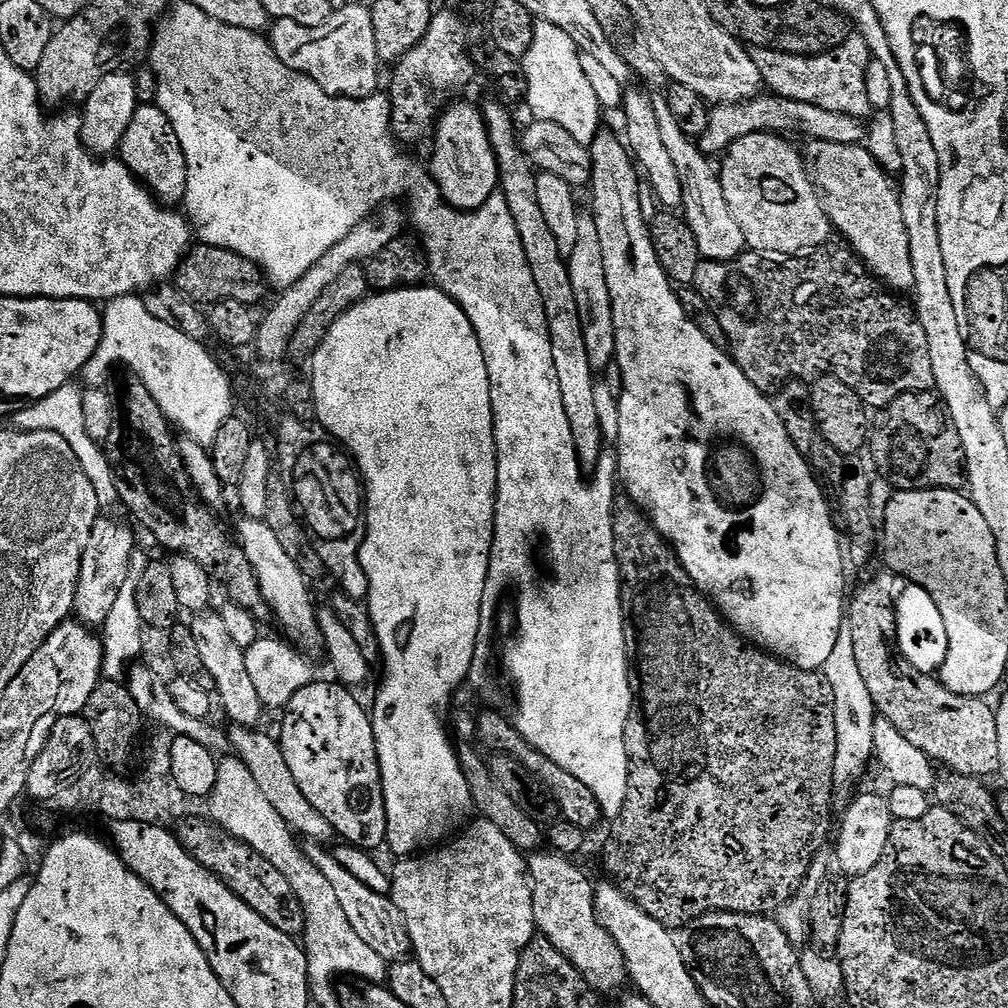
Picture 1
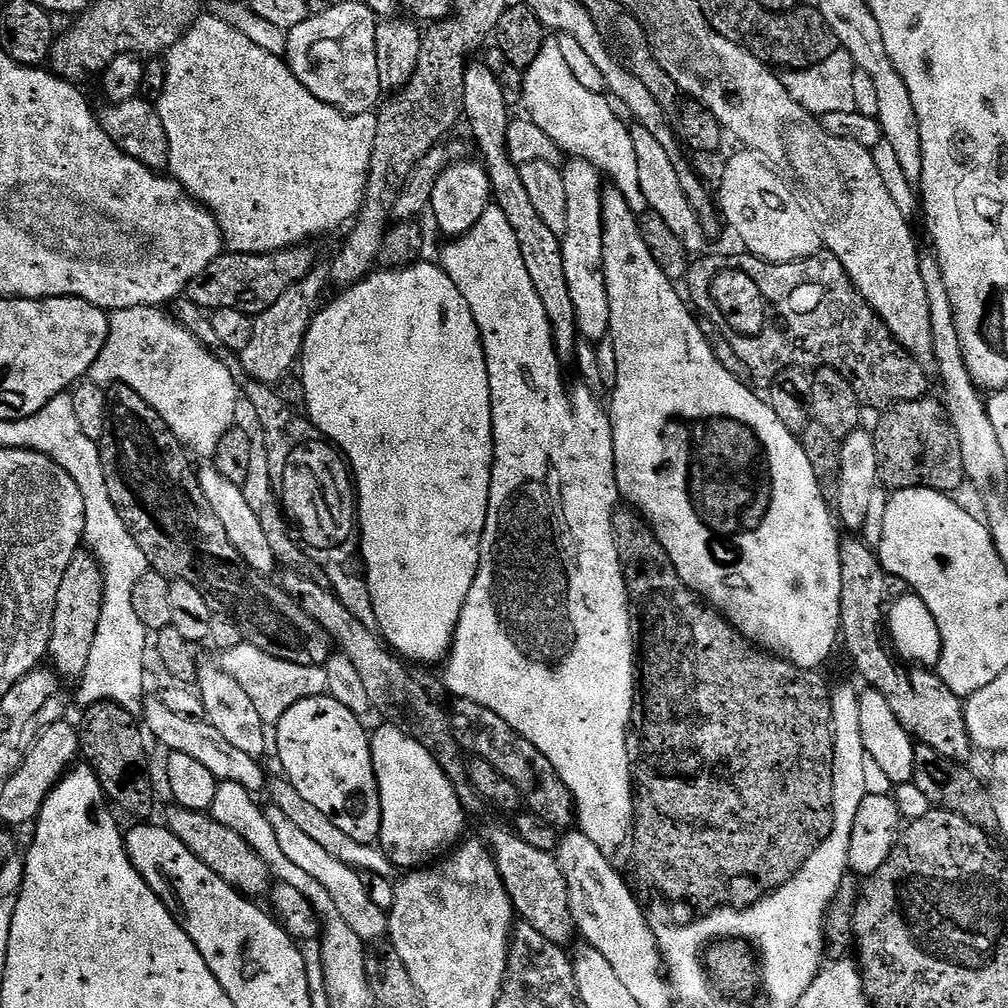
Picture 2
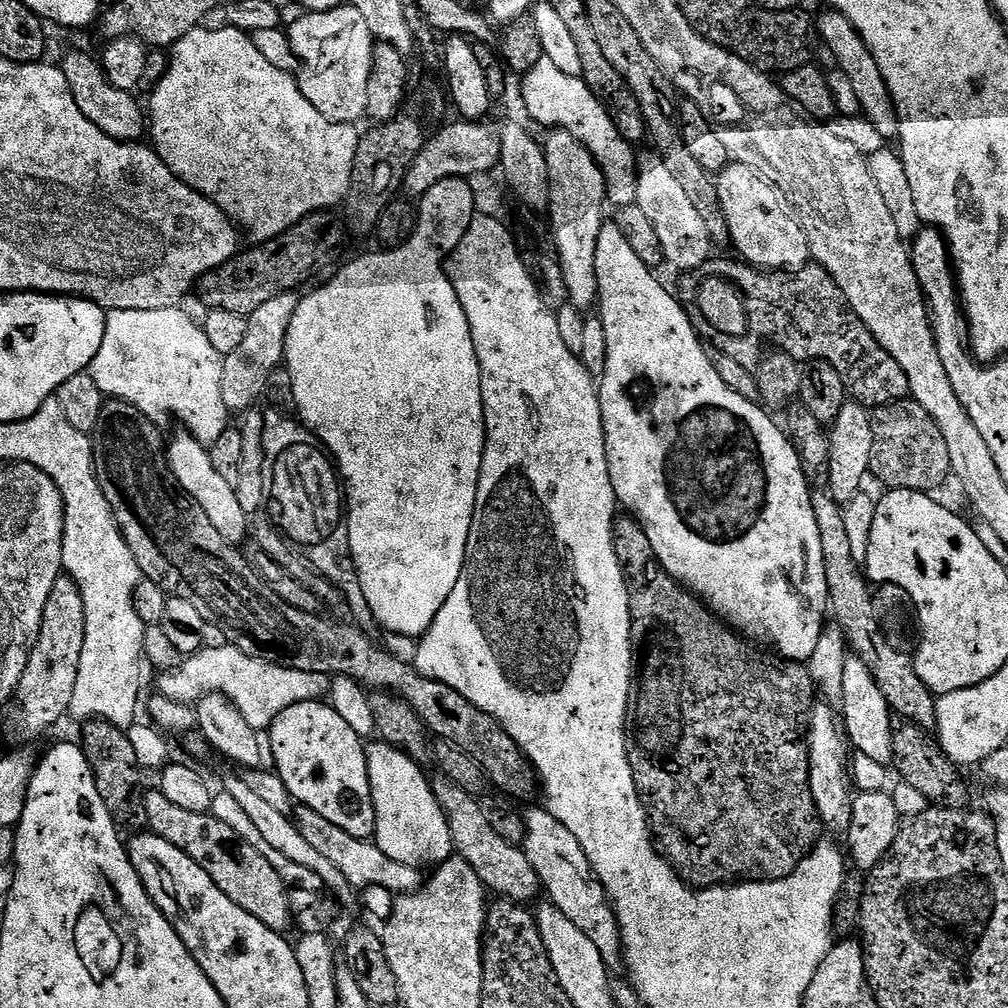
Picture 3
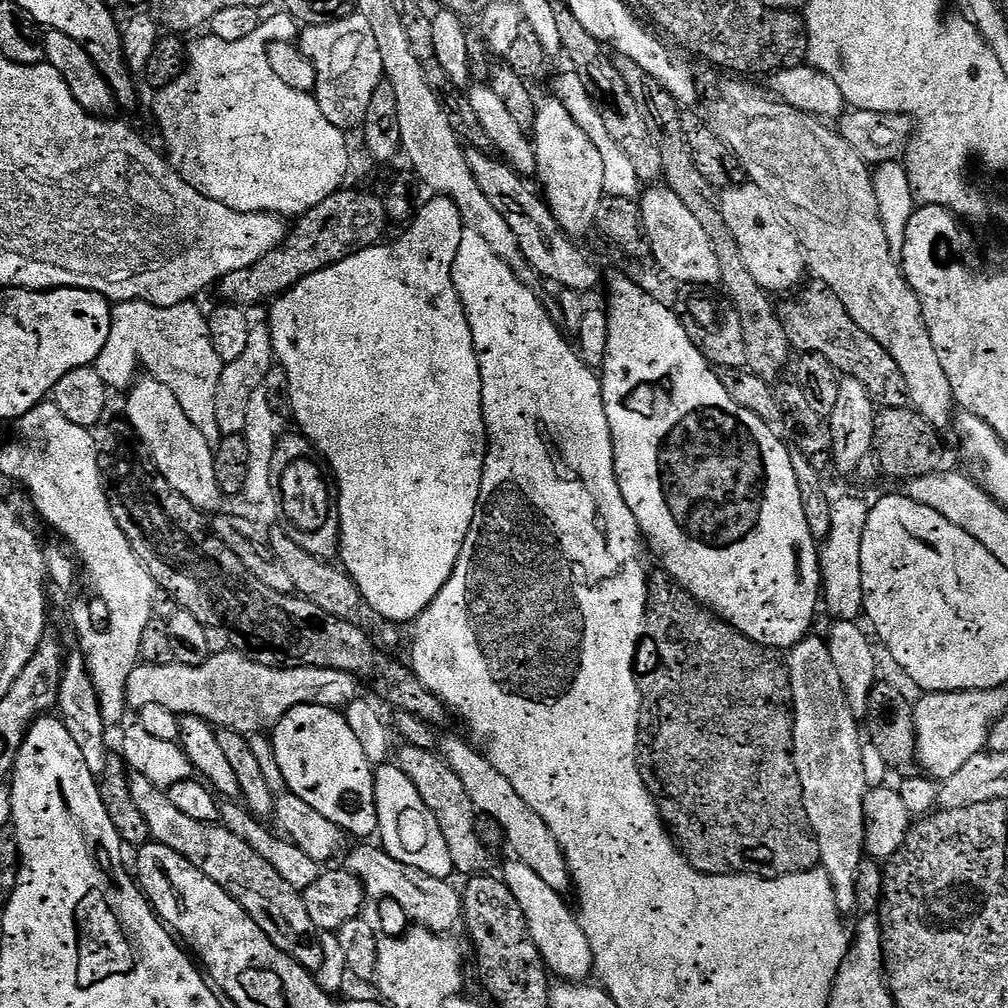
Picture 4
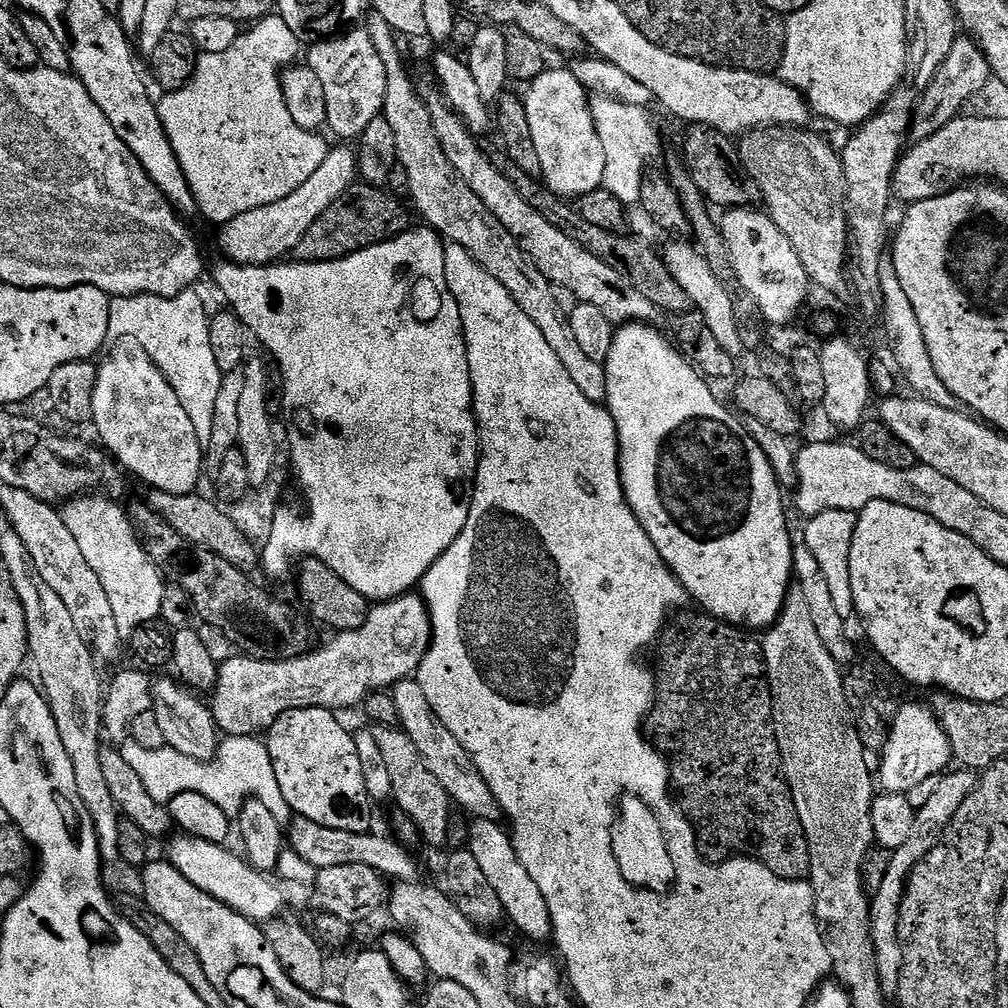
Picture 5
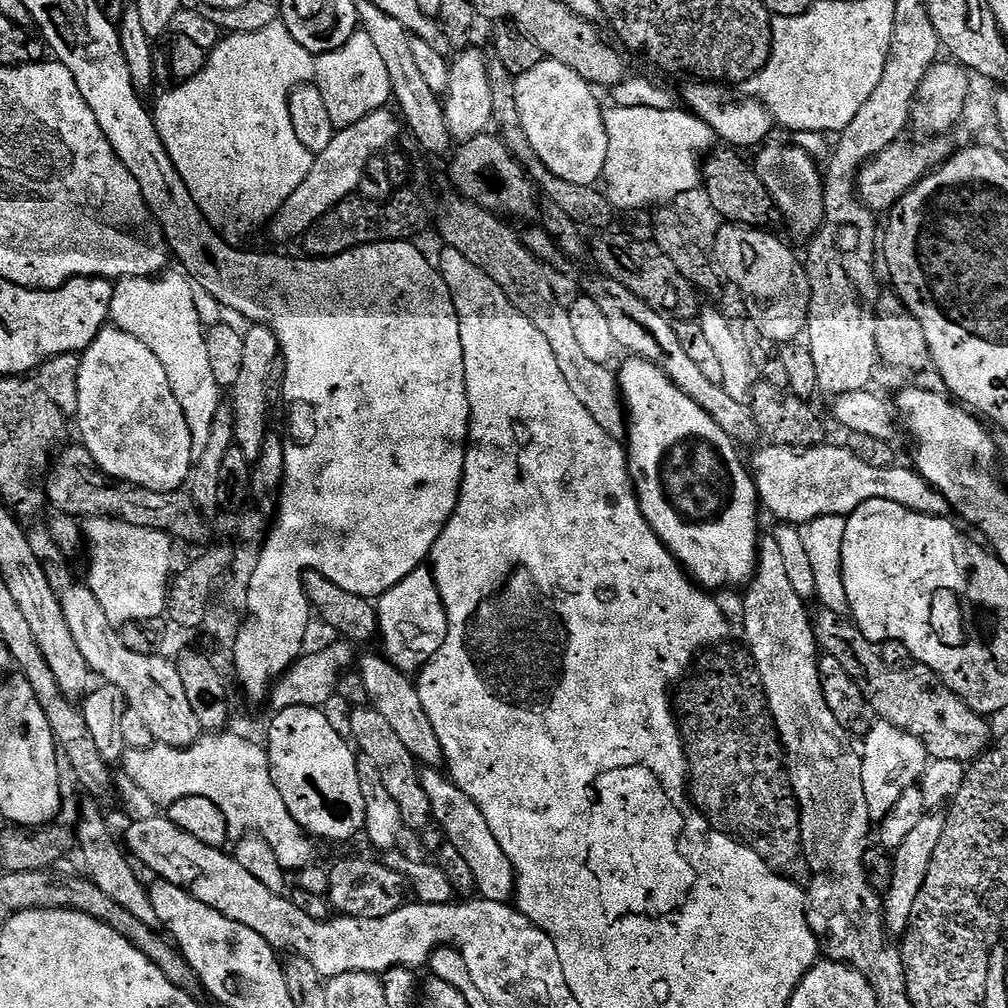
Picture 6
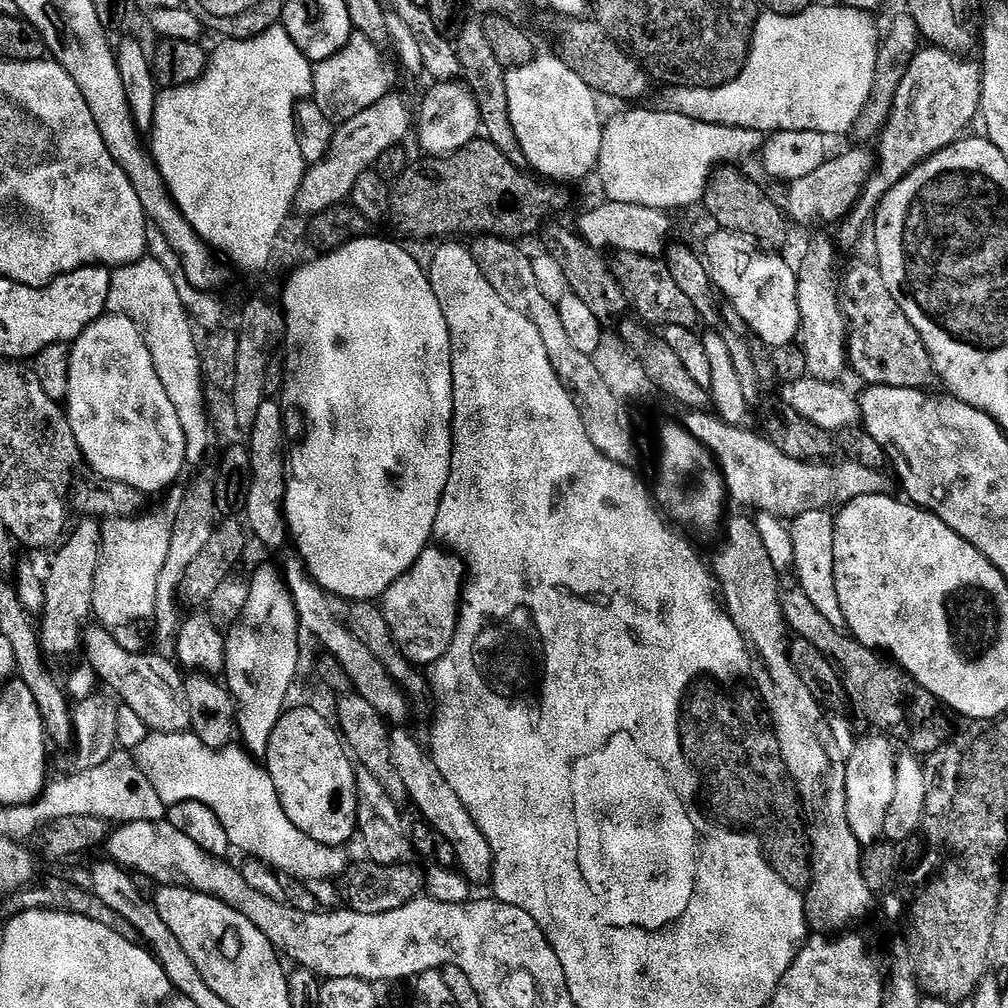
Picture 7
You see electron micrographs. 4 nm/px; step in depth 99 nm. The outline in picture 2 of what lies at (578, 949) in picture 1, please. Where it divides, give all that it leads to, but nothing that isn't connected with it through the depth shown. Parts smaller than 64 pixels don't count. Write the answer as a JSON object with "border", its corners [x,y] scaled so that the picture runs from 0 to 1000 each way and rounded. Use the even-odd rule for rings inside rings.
{"border":[[[484,821],[478,829],[492,853],[494,867],[501,877],[502,887],[508,893],[511,908],[519,916],[530,919],[534,927],[546,931],[546,935],[563,938],[563,933],[569,929],[569,918],[562,871],[551,848],[547,844],[539,845],[534,838],[511,829],[504,821]]]}

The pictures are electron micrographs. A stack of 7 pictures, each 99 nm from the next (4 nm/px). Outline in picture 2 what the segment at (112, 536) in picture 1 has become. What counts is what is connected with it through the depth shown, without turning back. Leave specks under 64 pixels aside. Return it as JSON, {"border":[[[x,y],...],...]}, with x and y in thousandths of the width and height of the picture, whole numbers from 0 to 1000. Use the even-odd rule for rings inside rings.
{"border":[[[80,546],[69,558],[69,562],[65,562],[65,569],[62,569],[62,581],[58,581],[58,597],[54,597],[54,617],[52,632],[48,638],[48,651],[52,655],[51,662],[61,672],[82,671],[85,657],[89,653],[89,641],[93,641],[93,629],[97,625],[102,596],[103,565],[94,552]]]}

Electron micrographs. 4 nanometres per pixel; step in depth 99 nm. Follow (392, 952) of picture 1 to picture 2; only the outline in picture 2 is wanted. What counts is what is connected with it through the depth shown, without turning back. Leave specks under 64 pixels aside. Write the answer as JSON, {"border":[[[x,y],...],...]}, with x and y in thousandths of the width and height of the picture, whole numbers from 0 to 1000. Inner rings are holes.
{"border":[[[266,800],[262,802],[262,807],[268,819],[272,819],[272,827],[276,827],[276,839],[280,839],[280,847],[284,847],[284,851],[288,851],[288,855],[292,855],[292,859],[304,863],[304,867],[308,867],[308,871],[312,871],[312,875],[319,877],[323,885],[327,887],[336,909],[342,912],[347,923],[350,923],[351,927],[363,937],[380,932],[385,923],[384,906],[371,898],[365,887],[364,876],[358,866],[354,865],[352,861],[335,855],[335,851],[330,851],[325,844],[319,843],[319,839],[315,839],[315,835],[312,835],[312,831],[308,831],[303,825],[296,823],[296,819],[292,819],[292,815],[288,815],[288,812],[284,812],[284,808],[280,808],[280,804],[276,804],[273,800]]]}

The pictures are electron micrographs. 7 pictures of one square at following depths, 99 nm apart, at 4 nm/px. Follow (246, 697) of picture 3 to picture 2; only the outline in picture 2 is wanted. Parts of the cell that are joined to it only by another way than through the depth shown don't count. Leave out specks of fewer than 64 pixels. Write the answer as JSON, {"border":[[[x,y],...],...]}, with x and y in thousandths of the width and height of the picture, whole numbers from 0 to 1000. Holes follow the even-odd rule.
{"border":[[[239,637],[236,641],[225,644],[221,648],[220,662],[240,685],[244,685],[244,689],[248,696],[252,696],[252,701],[256,704],[256,712],[260,712],[263,720],[272,720],[296,696],[304,692],[320,690],[324,688],[325,678],[323,677],[323,665],[318,660],[300,661],[296,657],[284,657],[280,653],[272,653],[256,641],[245,637]]]}

